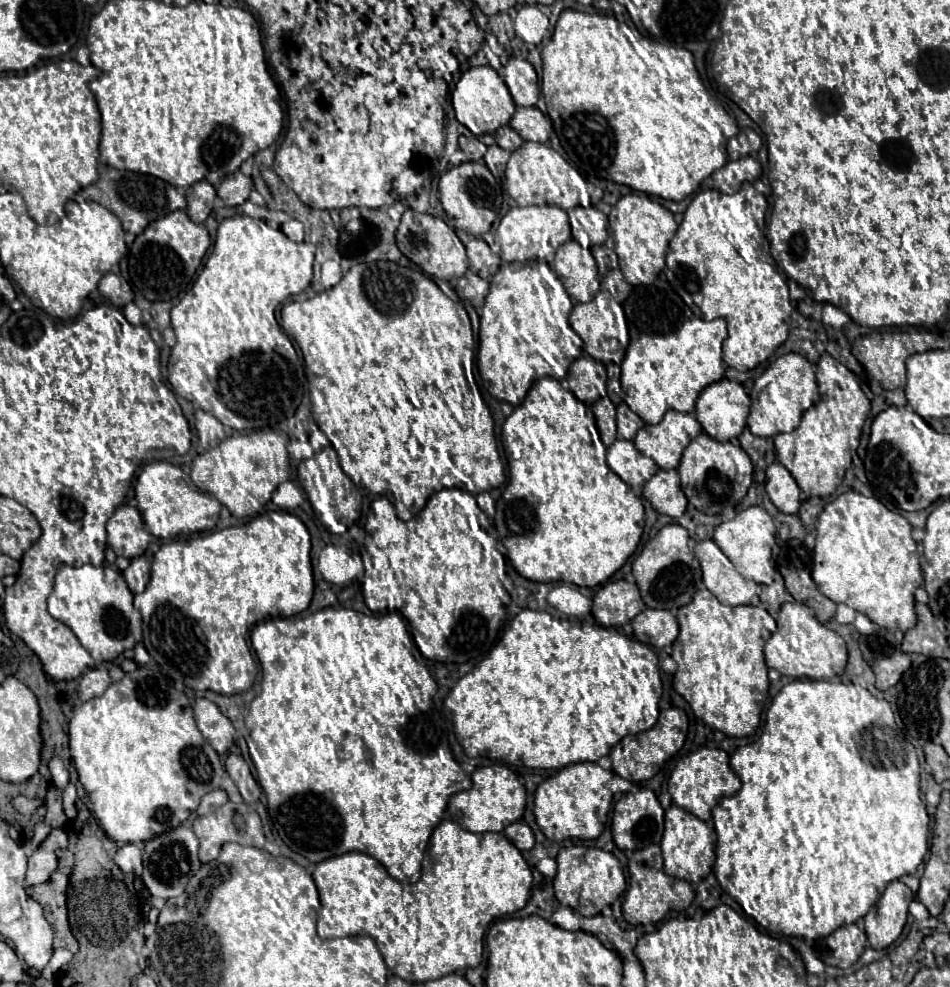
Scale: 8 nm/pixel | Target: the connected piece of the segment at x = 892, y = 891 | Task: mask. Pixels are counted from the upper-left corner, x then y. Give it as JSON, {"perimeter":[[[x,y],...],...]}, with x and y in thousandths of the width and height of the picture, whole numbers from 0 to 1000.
{"perimeter":[[[940,893],[934,897],[925,915],[911,927],[911,945],[919,961],[932,961],[946,951],[961,911],[963,907],[953,895]]]}

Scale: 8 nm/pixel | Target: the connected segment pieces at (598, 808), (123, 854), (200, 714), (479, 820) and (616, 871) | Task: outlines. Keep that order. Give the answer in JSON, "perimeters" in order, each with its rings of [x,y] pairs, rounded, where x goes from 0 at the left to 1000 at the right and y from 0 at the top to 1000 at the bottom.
{"perimeters":[[[[603,773],[593,777],[586,785],[572,791],[563,801],[563,830],[572,846],[580,852],[614,850],[624,852],[633,846],[643,820],[645,803],[639,799],[643,781],[633,779],[628,773]]],[[[132,856],[121,864],[121,874],[129,884],[142,884],[148,887],[151,882],[151,874],[148,874],[148,858],[144,856]]],[[[214,706],[205,708],[203,722],[205,722],[207,737],[214,743],[214,747],[220,751],[220,755],[231,765],[237,765],[241,761],[241,757],[245,755],[245,747],[247,747],[247,739],[243,735],[243,730],[231,720],[231,716],[226,712],[222,712],[220,708],[214,708]]],[[[532,775],[504,777],[496,785],[498,797],[494,801],[479,803],[473,812],[473,820],[481,833],[496,844],[529,842],[534,836],[551,829],[553,822],[553,795],[551,788]]],[[[593,858],[586,866],[586,887],[582,893],[584,909],[593,919],[605,921],[614,929],[631,927],[635,919],[647,915],[660,901],[658,884],[645,864],[628,858]]]]}

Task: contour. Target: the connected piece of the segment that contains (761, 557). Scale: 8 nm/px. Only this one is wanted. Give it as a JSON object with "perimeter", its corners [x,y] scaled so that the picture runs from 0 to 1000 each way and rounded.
{"perimeter":[[[795,512],[795,514],[786,514],[786,516],[778,518],[769,528],[763,528],[753,536],[751,548],[757,552],[757,556],[765,562],[765,566],[774,572],[774,576],[784,587],[791,587],[799,593],[814,591],[817,580],[813,569],[813,556],[816,552],[816,532],[814,532],[814,526],[809,524],[809,520],[805,516]]]}

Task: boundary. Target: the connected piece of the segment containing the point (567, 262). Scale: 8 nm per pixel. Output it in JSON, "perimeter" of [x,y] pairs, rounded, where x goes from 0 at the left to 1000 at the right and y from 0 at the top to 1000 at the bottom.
{"perimeter":[[[599,242],[586,252],[582,273],[605,307],[618,307],[628,299],[633,289],[628,266],[622,254],[616,254],[605,242]]]}

